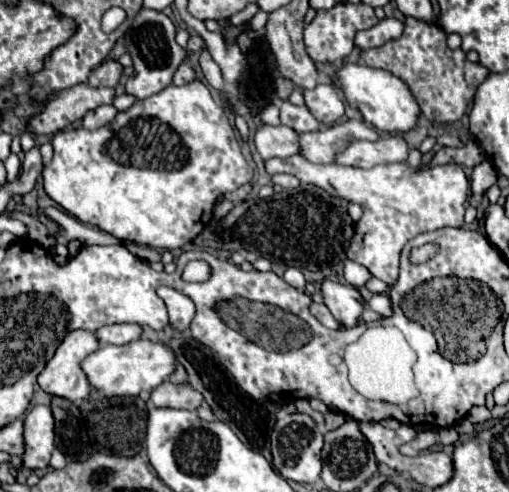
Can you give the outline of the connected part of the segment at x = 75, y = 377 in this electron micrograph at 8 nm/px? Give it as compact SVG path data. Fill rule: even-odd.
M73 330L65 336L65 340L55 350L53 358L45 364L43 372L39 374L39 386L53 396L61 396L67 400L85 398L91 392L85 372L81 370L79 362L95 352L99 342L93 332L87 330Z

